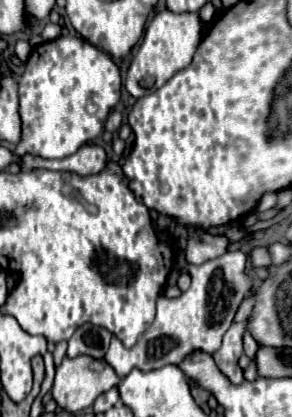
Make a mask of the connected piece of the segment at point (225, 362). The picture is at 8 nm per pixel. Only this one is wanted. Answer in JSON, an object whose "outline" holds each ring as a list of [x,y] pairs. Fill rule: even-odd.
{"outline":[[[246,321],[242,323],[234,323],[226,335],[222,337],[222,345],[220,349],[214,353],[214,361],[218,365],[218,369],[234,383],[242,383],[242,369],[238,367],[238,357],[244,353],[242,349],[242,333],[246,331]]]}

